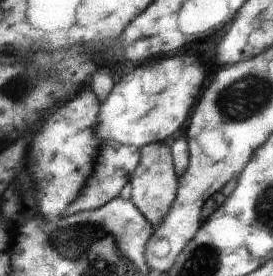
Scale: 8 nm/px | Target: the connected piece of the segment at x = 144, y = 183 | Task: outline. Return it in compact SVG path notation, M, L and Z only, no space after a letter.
M155 143L142 149L142 163L132 180L132 201L156 228L162 226L176 203L178 192L175 173L172 147L165 143Z

